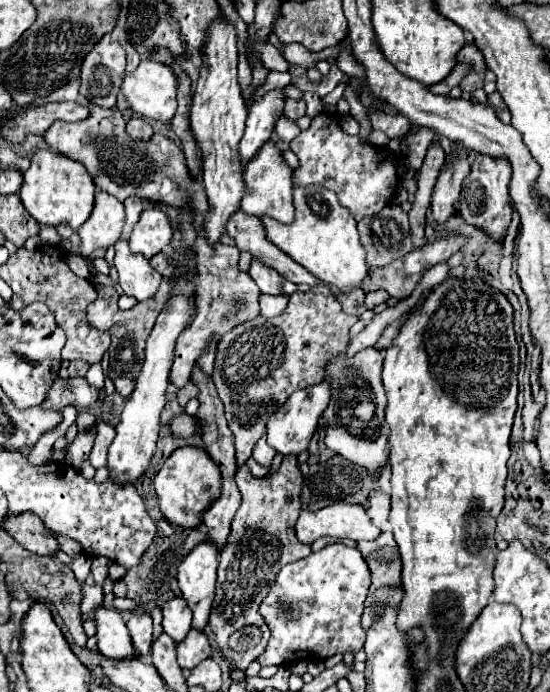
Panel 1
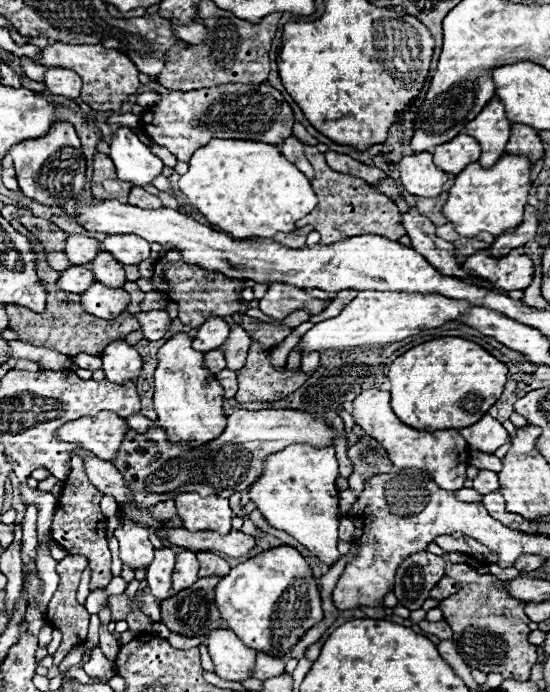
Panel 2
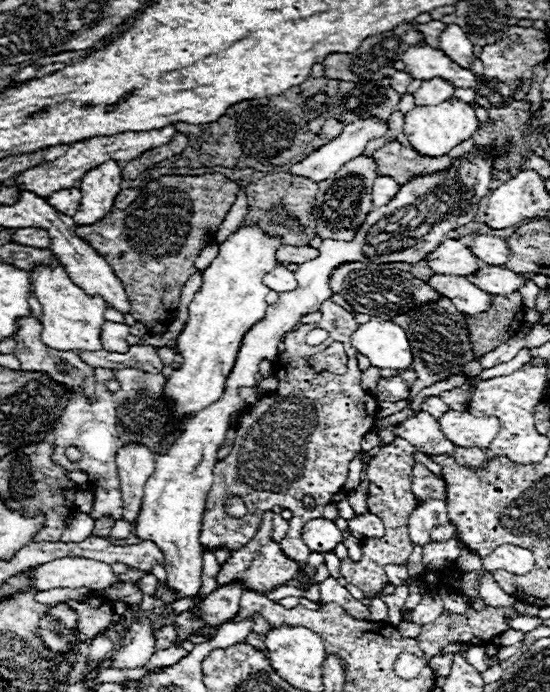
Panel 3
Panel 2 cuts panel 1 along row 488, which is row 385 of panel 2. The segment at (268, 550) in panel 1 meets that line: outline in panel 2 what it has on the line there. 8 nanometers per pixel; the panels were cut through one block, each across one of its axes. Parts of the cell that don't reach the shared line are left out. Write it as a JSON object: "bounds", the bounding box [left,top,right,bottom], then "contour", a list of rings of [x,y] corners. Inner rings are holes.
{"bounds":[234,342,308,402],"contour":[[[252,342],[248,350],[248,362],[242,370],[236,370],[236,374],[240,388],[234,398],[238,402],[282,400],[308,380],[308,374],[304,374],[302,370],[276,370],[272,366],[270,350],[264,350],[258,342]]]}

